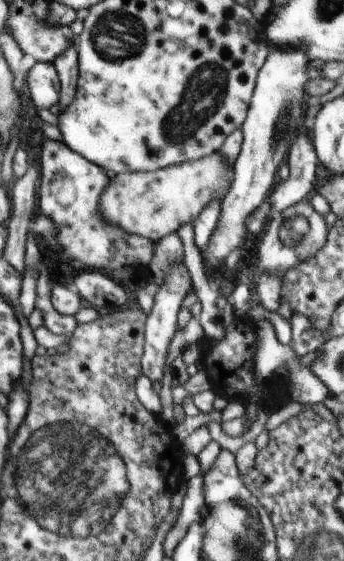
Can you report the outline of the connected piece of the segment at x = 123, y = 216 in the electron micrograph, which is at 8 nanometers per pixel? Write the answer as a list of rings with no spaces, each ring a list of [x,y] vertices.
[[[220,153],[154,172],[118,173],[105,188],[99,211],[111,225],[157,242],[188,223],[194,224],[211,201],[224,199],[231,190],[234,174],[234,164],[227,163]]]

